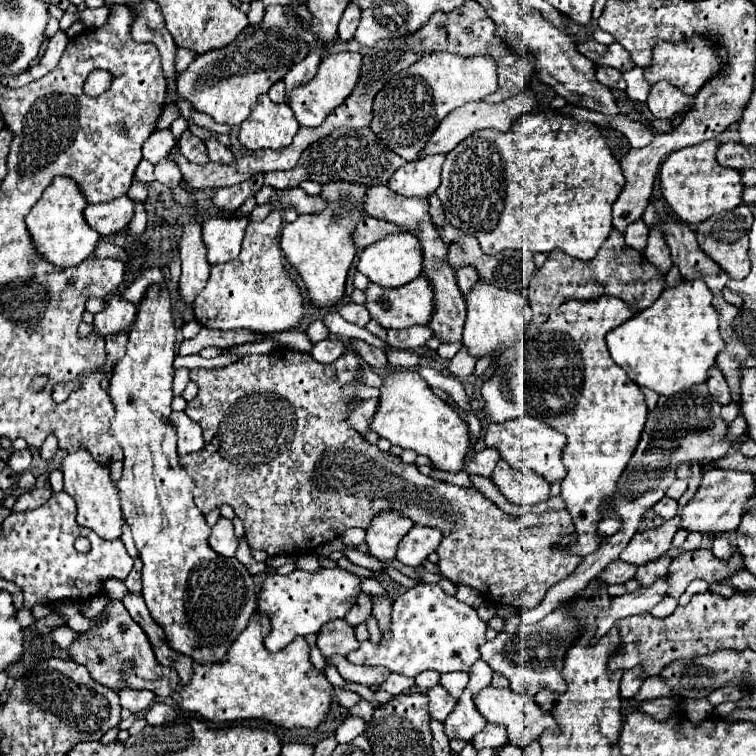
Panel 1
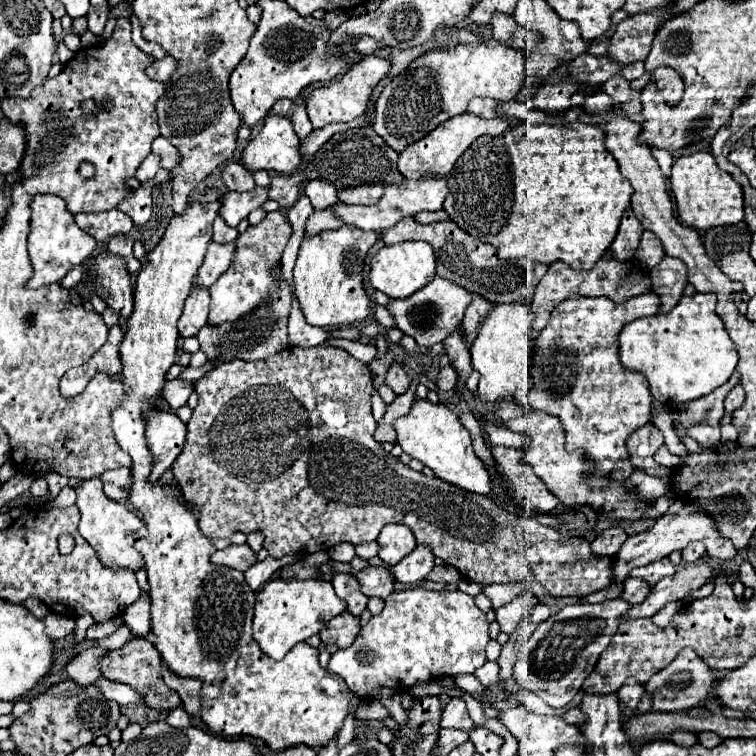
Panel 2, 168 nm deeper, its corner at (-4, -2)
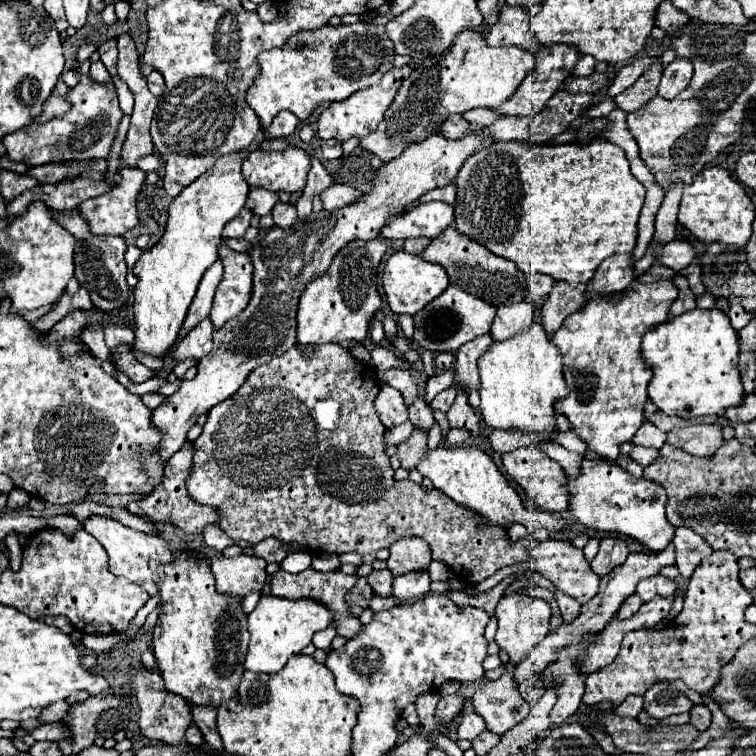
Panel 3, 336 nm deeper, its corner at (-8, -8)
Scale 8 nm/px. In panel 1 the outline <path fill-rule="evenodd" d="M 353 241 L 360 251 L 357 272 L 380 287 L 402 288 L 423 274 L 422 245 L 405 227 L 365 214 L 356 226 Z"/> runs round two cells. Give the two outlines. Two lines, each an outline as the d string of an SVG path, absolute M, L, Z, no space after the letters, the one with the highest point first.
M365 214L356 226L353 241L357 249L362 252L366 247L372 245L372 243L377 243L379 239L385 239L387 235L400 232L407 232L407 230L405 227Z
M400 232L387 235L377 243L366 247L359 254L357 272L360 272L370 282L384 288L402 288L413 279L423 274L423 250L420 240L411 232Z

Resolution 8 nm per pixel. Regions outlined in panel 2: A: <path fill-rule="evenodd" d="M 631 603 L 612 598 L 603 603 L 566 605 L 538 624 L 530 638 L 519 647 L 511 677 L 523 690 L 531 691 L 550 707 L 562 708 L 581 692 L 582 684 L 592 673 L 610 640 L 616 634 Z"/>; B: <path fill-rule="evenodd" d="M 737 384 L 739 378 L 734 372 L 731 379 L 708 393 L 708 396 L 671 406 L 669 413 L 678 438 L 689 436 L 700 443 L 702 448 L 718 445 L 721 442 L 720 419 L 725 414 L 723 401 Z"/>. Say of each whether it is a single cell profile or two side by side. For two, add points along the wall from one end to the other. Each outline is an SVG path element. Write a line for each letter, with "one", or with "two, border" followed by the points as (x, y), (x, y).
A: one
B: two, border (719, 426), (695, 424), (687, 432), (688, 435)

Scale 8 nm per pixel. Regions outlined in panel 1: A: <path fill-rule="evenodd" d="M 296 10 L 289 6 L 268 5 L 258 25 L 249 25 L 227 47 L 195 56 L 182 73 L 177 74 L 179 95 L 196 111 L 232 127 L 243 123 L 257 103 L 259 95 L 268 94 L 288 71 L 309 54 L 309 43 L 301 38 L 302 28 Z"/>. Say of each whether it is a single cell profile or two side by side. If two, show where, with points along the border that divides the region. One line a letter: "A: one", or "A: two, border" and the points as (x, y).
A: one

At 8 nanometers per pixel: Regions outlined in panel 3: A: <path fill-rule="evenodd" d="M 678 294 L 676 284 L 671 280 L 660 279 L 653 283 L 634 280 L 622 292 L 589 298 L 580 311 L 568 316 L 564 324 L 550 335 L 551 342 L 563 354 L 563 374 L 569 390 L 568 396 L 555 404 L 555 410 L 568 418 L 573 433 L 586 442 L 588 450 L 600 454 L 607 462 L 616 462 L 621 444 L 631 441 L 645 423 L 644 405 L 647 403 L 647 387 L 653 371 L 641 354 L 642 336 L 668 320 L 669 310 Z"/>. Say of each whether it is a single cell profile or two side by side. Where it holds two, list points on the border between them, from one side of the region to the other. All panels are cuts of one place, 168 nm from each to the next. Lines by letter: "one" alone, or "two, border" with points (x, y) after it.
A: one

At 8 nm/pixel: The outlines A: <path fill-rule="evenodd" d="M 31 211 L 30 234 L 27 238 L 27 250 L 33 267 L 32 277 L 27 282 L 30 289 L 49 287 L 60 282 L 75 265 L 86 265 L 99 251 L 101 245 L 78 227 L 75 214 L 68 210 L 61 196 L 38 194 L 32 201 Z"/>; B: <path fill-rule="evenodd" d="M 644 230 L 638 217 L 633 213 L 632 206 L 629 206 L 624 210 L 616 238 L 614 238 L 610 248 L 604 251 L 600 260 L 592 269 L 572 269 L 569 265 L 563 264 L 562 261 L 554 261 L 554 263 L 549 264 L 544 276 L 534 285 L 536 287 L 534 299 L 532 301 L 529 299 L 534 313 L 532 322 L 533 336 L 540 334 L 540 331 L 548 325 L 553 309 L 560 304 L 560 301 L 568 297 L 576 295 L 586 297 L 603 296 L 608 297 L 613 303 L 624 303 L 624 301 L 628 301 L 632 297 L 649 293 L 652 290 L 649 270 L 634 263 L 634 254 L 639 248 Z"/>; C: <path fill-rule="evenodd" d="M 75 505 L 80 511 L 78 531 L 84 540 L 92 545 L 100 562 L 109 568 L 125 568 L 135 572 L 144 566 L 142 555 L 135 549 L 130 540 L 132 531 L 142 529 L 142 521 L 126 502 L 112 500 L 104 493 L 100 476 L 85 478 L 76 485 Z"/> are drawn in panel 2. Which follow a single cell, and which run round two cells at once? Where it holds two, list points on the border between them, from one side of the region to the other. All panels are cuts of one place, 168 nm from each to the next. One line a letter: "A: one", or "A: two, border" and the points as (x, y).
A: one
B: two, border (610, 248), (615, 258), (633, 260)
C: one

